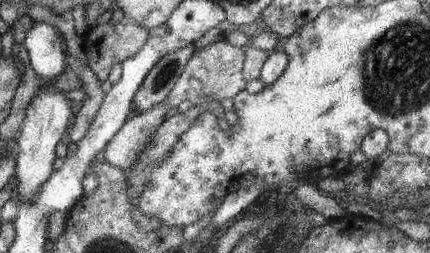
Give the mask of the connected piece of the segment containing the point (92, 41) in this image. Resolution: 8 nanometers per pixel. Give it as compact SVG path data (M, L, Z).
M127 17L121 18L118 22L110 21L89 27L84 36L83 49L85 50L89 67L97 75L99 81L107 80L111 74L111 68L115 64L121 64L124 60L135 56L141 47L146 43L149 28L134 23Z

